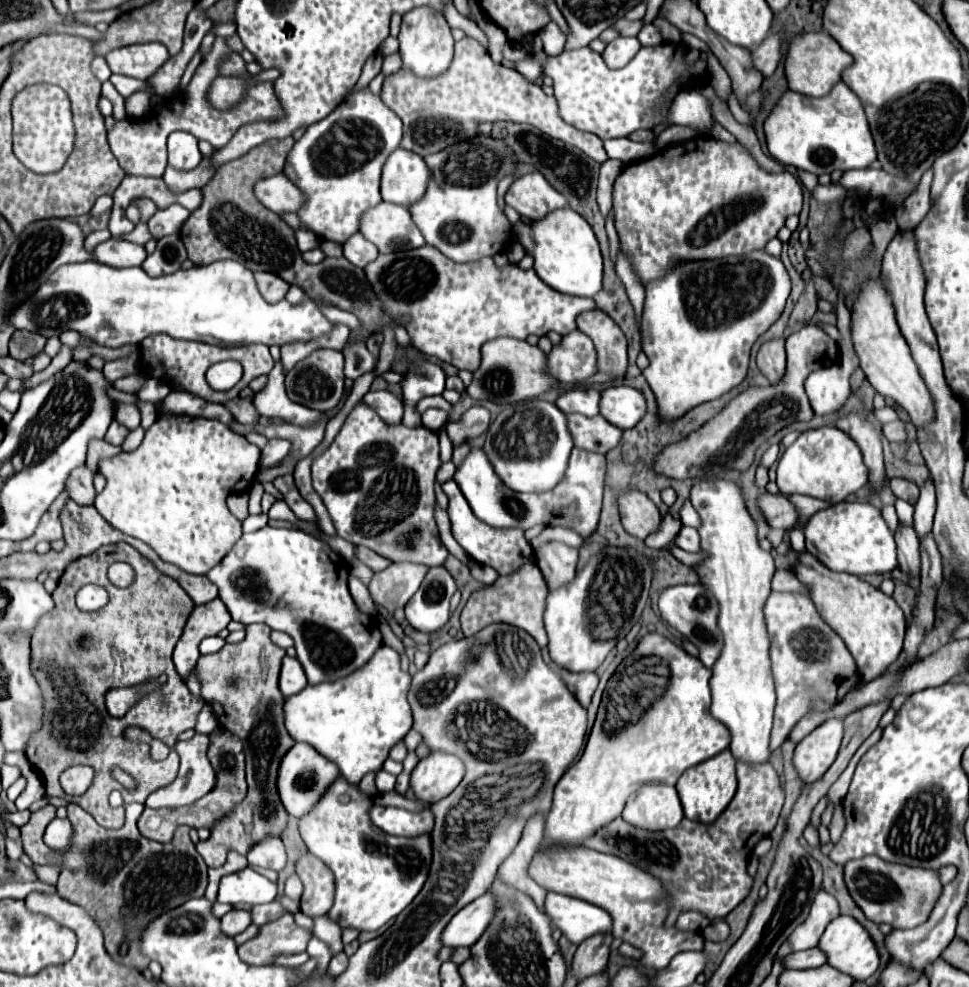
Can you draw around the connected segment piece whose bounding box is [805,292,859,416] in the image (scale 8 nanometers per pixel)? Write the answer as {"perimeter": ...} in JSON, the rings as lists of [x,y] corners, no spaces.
{"perimeter":[[[840,292],[836,306],[837,328],[842,335],[842,340],[839,343],[839,360],[833,368],[815,370],[815,372],[811,372],[809,378],[805,380],[805,392],[807,392],[807,396],[809,396],[811,408],[813,408],[813,412],[819,414],[819,416],[829,414],[829,412],[835,412],[837,408],[841,408],[841,406],[845,404],[845,400],[851,396],[851,390],[849,390],[849,376],[859,368],[859,360],[857,360],[857,354],[855,354],[855,350],[853,350],[853,342],[851,341],[850,311],[845,304],[844,298],[843,292]]]}

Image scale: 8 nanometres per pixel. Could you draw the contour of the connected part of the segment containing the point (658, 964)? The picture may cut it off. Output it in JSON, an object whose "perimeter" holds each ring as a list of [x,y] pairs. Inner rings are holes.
{"perimeter":[[[591,848],[585,850],[561,850],[561,854],[549,854],[549,858],[533,858],[529,866],[529,876],[541,884],[545,890],[553,890],[565,896],[587,900],[601,906],[613,918],[613,936],[629,942],[643,952],[641,966],[661,970],[671,958],[685,950],[703,948],[703,936],[699,932],[685,932],[677,926],[665,926],[669,916],[671,896],[663,882],[635,864],[617,858],[613,854],[603,854]]]}

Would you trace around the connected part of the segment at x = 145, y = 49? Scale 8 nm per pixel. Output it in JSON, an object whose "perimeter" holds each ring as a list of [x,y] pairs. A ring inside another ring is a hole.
{"perimeter":[[[159,42],[153,44],[133,44],[117,48],[105,56],[113,74],[123,74],[139,80],[151,78],[167,60],[169,54]]]}

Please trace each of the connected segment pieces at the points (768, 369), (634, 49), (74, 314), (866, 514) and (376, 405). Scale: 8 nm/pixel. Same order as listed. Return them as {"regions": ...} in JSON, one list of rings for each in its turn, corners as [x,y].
{"regions":[[[[779,338],[779,340],[765,342],[757,352],[757,366],[771,384],[777,384],[785,376],[785,368],[787,368],[785,340]]],[[[619,36],[607,44],[607,48],[603,52],[603,60],[609,68],[623,68],[639,52],[639,48],[641,48],[641,44],[637,38]]],[[[89,260],[77,266],[61,266],[33,298],[13,312],[13,326],[47,338],[59,336],[59,332],[69,328],[91,336],[107,348],[139,344],[157,332],[215,346],[247,346],[257,342],[285,346],[321,338],[335,328],[335,322],[325,318],[321,308],[309,298],[295,306],[285,298],[277,304],[265,302],[255,286],[253,272],[233,260],[177,270],[159,278],[149,276],[143,268],[113,268]]],[[[841,502],[821,510],[803,526],[807,548],[815,546],[815,556],[833,572],[847,572],[855,576],[887,574],[897,568],[897,544],[893,532],[881,516],[881,510],[867,502]]],[[[369,390],[363,396],[365,404],[369,404],[385,422],[389,424],[399,424],[401,416],[403,416],[403,406],[401,400],[391,394],[389,390]]]]}

